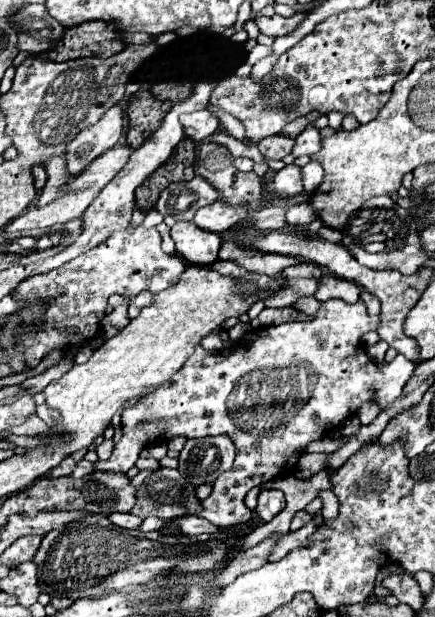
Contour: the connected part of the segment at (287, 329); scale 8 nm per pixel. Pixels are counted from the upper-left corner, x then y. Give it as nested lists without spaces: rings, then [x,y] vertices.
[[[326,300],[320,304],[312,320],[292,320],[278,326],[270,326],[260,332],[250,332],[246,338],[240,340],[240,346],[228,356],[210,354],[202,346],[198,346],[196,352],[184,362],[184,366],[170,380],[166,380],[152,396],[124,410],[122,438],[114,445],[108,460],[94,462],[94,470],[127,472],[135,465],[140,452],[146,446],[156,444],[158,440],[170,440],[174,436],[203,438],[228,434],[236,444],[236,460],[232,470],[220,474],[212,486],[212,494],[202,500],[200,510],[188,512],[186,516],[206,518],[218,528],[246,524],[252,512],[244,504],[244,496],[260,482],[272,480],[282,472],[288,474],[290,454],[296,466],[298,456],[302,454],[308,442],[324,438],[346,418],[354,416],[364,402],[376,402],[380,408],[386,408],[402,394],[404,384],[412,376],[412,362],[404,356],[396,356],[396,360],[386,366],[374,364],[366,356],[366,352],[362,352],[360,346],[362,334],[376,330],[378,322],[378,316],[368,316],[362,300],[358,300],[356,304],[346,304],[342,300]]]

